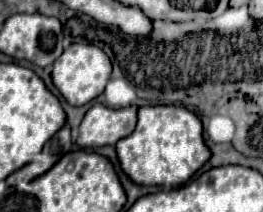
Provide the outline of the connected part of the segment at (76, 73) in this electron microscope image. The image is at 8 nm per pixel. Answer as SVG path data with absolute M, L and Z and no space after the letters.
M73 43L69 45L63 55L53 63L53 83L55 87L61 91L61 95L67 99L69 105L81 107L93 99L97 99L111 75L111 59L95 45L87 45L87 43Z

